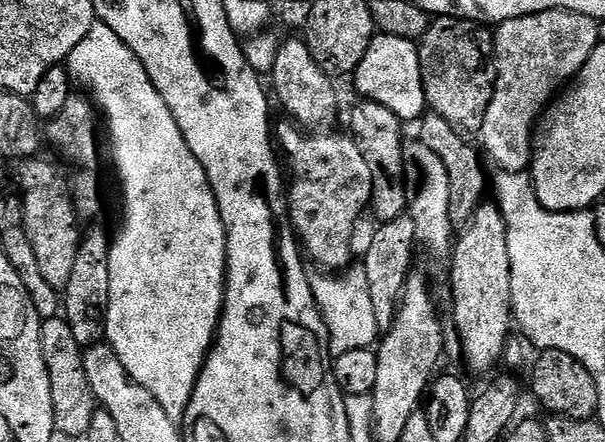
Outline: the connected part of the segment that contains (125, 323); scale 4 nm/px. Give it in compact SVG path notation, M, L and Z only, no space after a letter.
M96 23L94 27L89 31L89 35L85 35L85 39L81 39L81 43L77 43L77 47L71 53L69 58L70 70L74 73L79 81L88 89L86 92L93 98L94 104L97 106L98 112L105 118L105 133L111 136L111 157L115 160L115 169L119 172L119 181L123 184L123 230L119 233L119 238L116 239L115 245L113 241L113 248L109 253L109 268L111 271L111 303L109 306L109 312L111 312L111 322L106 322L105 325L105 337L111 340L110 346L113 348L114 356L118 357L123 364L123 368L126 369L127 373L134 378L138 385L143 385L154 397L159 400L161 407L168 411L176 411L175 409L183 409L192 404L195 387L199 383L200 374L203 372L204 366L207 364L209 354L212 352L213 346L217 341L217 334L221 328L221 318L225 308L225 290L229 285L229 230L227 223L223 215L223 210L219 207L219 198L215 196L215 191L211 183L210 177L207 176L207 170L203 168L203 164L200 163L198 157L195 156L195 152L191 150L190 145L187 144L187 138L183 136L183 129L179 125L179 121L175 118L175 115L171 108L167 105L167 101L161 94L159 94L159 88L156 87L154 82L151 81L151 74L148 73L146 65L136 57L135 53L128 45L119 38L119 32L115 30L110 24L103 25L103 23Z

